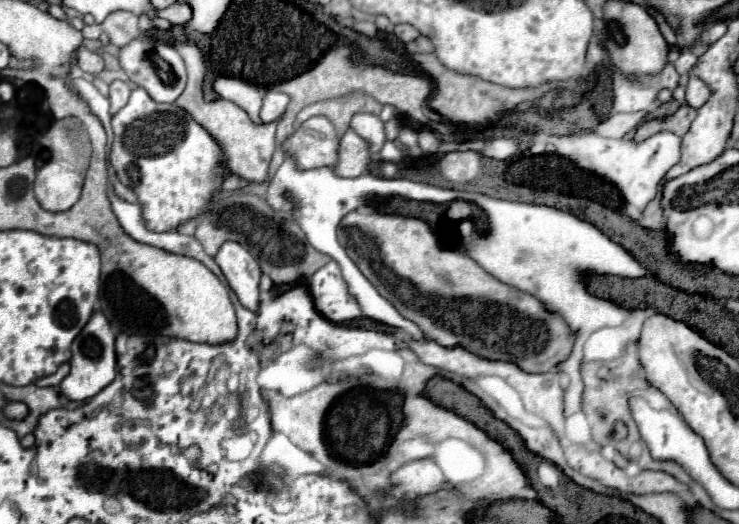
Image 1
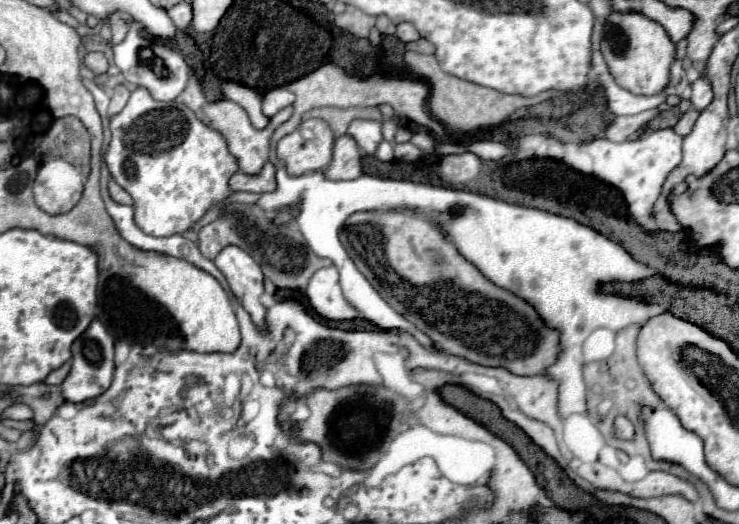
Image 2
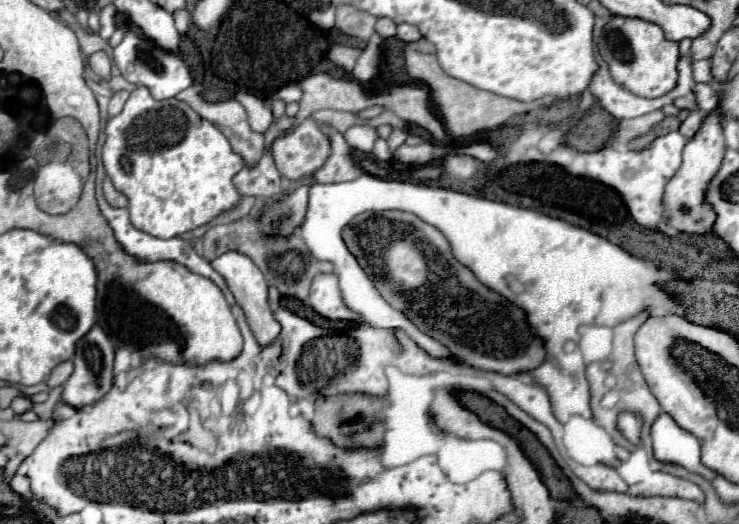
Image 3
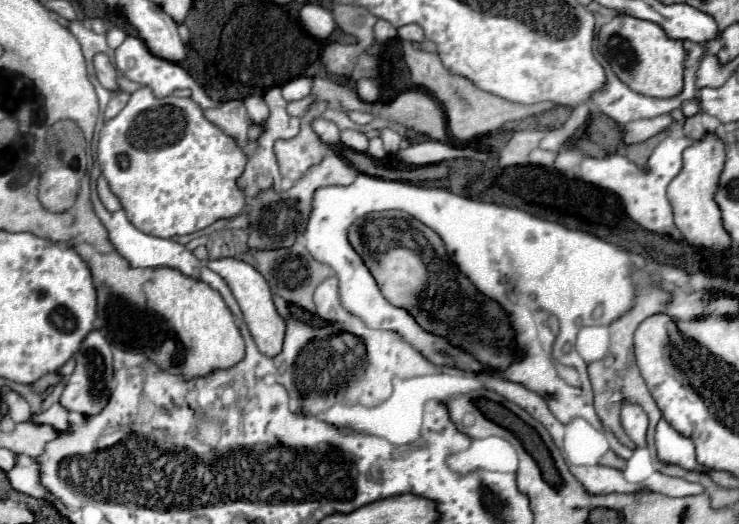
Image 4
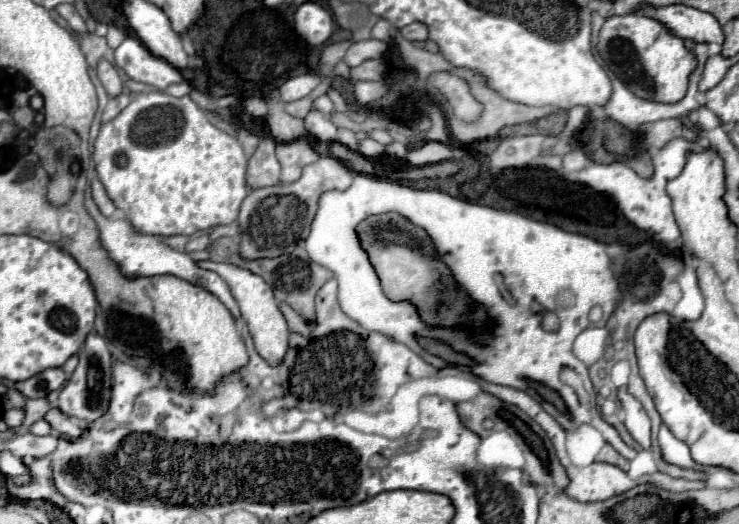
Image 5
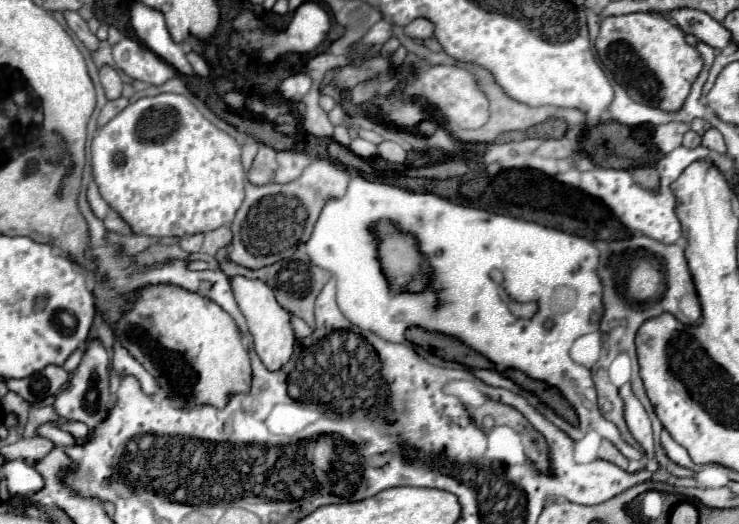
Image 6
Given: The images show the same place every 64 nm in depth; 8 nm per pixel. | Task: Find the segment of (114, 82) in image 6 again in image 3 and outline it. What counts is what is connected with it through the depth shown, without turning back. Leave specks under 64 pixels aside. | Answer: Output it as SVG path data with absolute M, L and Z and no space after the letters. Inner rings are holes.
M104 52L92 54L88 58L88 64L102 78L102 82L108 82L110 80L110 76L112 76L112 62L110 62L110 58Z

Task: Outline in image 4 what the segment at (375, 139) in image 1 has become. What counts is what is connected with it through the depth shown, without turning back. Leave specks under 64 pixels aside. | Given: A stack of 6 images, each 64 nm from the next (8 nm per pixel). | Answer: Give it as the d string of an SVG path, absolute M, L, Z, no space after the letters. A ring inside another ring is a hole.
M342 130L340 140L342 140L344 146L348 146L348 148L352 148L356 152L366 152L366 148L368 148L366 134L362 134L358 130Z

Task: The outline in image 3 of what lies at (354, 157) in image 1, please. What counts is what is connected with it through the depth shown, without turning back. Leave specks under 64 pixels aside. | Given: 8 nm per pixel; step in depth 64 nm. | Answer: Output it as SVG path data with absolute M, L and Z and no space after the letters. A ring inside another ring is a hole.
M320 124L322 132L332 138L332 152L328 156L328 160L324 162L322 168L318 168L312 174L312 182L322 182L322 184L330 184L330 182L346 182L346 180L354 180L362 174L362 170L358 168L358 164L354 164L352 156L350 156L350 146L346 144L346 140L342 138L340 132L336 132L332 126L328 124Z

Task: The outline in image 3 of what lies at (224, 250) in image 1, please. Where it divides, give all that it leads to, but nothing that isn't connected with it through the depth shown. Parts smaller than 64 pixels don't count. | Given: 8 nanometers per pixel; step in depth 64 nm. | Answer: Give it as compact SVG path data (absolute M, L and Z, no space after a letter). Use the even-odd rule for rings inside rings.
M226 252L226 254L222 254L220 258L212 260L210 264L212 264L214 270L218 270L218 274L224 276L224 280L226 280L230 292L234 294L238 306L244 310L246 320L248 320L248 326L250 326L250 330L254 332L258 344L260 344L262 348L270 346L270 344L278 338L282 326L280 326L280 322L274 318L274 312L272 312L272 308L270 308L270 302L268 302L268 284L266 284L264 274L258 270L258 266L256 266L248 256L244 256L244 254L240 254L240 252Z

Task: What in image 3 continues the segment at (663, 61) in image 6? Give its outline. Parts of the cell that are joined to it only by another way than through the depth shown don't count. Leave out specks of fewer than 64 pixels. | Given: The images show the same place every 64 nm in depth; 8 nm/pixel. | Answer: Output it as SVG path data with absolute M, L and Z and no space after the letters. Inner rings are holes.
M612 16L612 20L604 26L604 36L598 42L600 56L610 66L612 78L628 88L630 92L646 98L658 98L674 90L678 82L678 60L680 50L678 42L670 42L664 38L664 32L658 24L646 22L640 18L624 18Z

